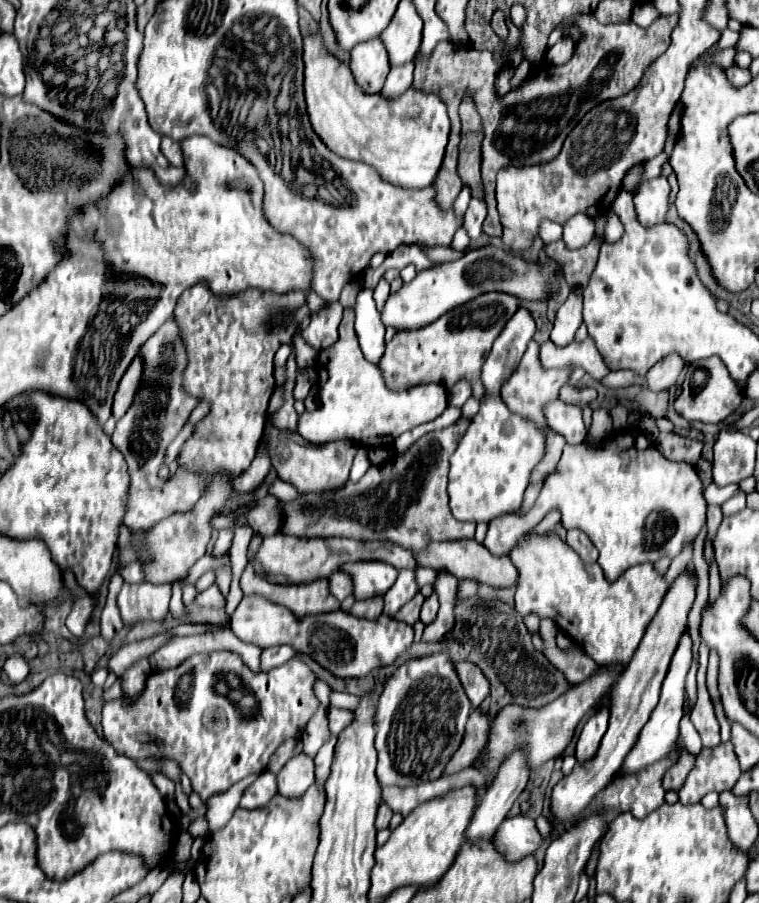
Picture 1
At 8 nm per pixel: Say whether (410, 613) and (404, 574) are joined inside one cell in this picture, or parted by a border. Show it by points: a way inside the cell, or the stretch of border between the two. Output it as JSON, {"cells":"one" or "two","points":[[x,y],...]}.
{"cells":"two","points":[[395,617],[396,614],[399,612],[399,609],[401,609],[401,607],[404,607],[408,602],[410,602],[410,600],[419,592]]}

